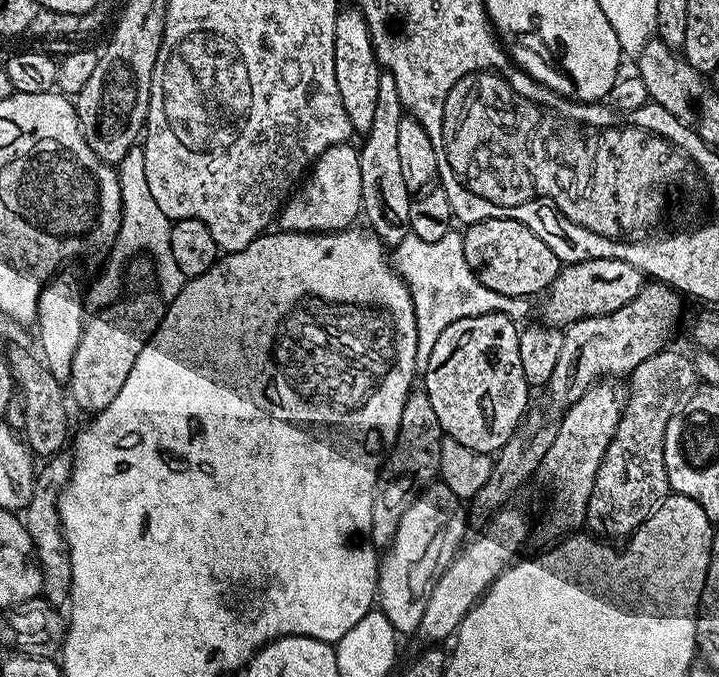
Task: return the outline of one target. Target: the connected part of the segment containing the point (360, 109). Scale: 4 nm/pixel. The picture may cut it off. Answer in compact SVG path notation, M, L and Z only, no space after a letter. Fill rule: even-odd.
M355 6L341 7L334 22L334 79L338 82L338 98L342 98L342 110L346 110L346 118L350 118L350 126L357 133L367 134L373 125L381 71L382 65L376 57L366 18Z

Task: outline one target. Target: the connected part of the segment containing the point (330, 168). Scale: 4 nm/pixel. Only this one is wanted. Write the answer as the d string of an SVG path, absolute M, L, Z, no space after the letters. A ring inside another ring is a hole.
M345 142L330 146L316 159L306 179L284 202L278 217L279 227L283 231L341 232L357 223L362 212L362 170L360 153L350 145Z

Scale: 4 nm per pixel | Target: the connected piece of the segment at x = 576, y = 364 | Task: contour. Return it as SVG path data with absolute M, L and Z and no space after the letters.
M659 282L645 283L626 306L608 316L585 316L563 329L562 351L546 392L559 406L578 402L586 389L605 378L624 378L646 358L665 351L668 339L684 312L681 293Z

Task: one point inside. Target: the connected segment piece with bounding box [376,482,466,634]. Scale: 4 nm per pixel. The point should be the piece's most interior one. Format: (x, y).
(431, 533)

